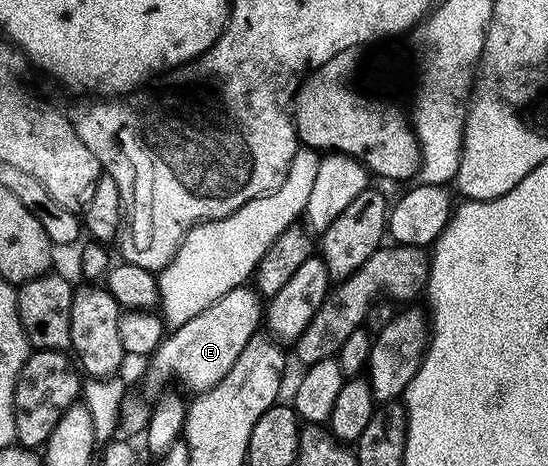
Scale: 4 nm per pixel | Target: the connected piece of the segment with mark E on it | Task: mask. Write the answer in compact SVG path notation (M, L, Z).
M244 284L232 288L207 310L201 311L195 318L191 318L191 321L185 322L183 326L168 333L150 357L151 366L147 374L150 382L161 386L173 378L180 377L182 382L193 390L192 392L202 392L217 385L231 370L235 360L247 346L247 342L255 333L258 333L263 320L263 306L259 302L261 302L260 295L252 287Z

